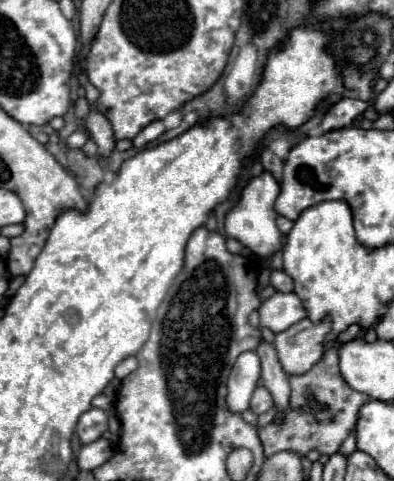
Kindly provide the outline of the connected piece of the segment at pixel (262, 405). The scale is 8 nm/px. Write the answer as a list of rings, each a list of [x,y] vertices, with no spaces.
[[[256,388],[254,394],[252,394],[252,400],[250,400],[250,410],[252,410],[254,414],[264,414],[264,412],[268,412],[272,406],[274,406],[274,402],[272,402],[270,392],[268,392],[266,388]]]

